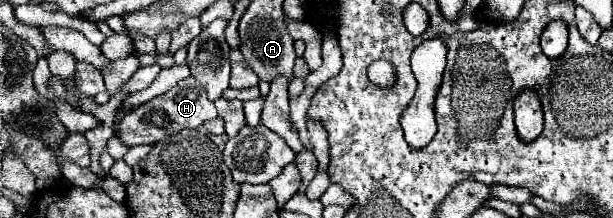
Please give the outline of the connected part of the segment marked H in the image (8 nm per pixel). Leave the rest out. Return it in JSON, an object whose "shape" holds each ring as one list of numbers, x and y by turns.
{"shape":[[188,77,180,81,180,85,172,87,164,95,158,95,156,99,142,103,136,107,130,115,126,115,118,123,118,137,124,145,136,147,136,145,152,145,168,135,180,133,182,129,198,129,204,121,216,117,216,107,214,103,206,97,206,89,194,81,194,77]]}

